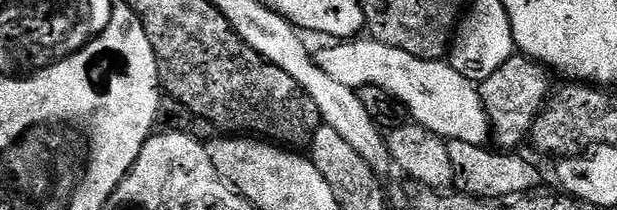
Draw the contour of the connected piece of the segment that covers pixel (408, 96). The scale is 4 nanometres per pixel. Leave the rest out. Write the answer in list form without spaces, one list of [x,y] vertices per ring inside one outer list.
[[[345,39],[340,43],[333,43],[330,49],[316,50],[315,60],[331,79],[343,83],[343,87],[351,87],[358,90],[364,85],[371,87],[383,87],[397,101],[405,106],[408,116],[416,124],[423,126],[437,137],[443,137],[449,141],[462,141],[463,143],[475,143],[485,145],[490,140],[489,116],[481,102],[481,90],[474,82],[469,81],[448,60],[428,61],[419,59],[415,55],[407,55],[407,51],[399,51],[399,47],[387,47],[383,43],[372,39]]]

